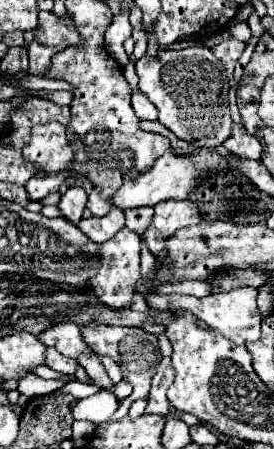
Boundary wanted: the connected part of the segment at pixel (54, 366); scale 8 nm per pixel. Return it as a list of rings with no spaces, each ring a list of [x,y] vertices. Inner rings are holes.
[[[47,348],[47,362],[45,362],[51,370],[59,372],[59,374],[75,374],[77,370],[77,360],[65,358],[63,354],[59,354],[55,348]]]

